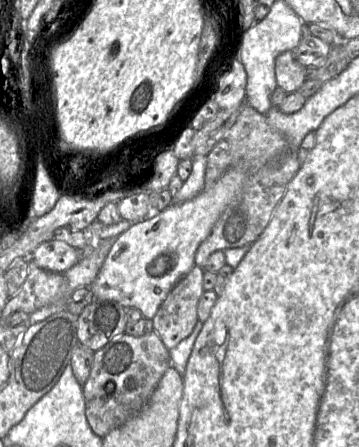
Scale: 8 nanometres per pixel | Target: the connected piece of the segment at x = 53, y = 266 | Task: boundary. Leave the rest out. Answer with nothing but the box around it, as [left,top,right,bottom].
[30,240,81,273]

